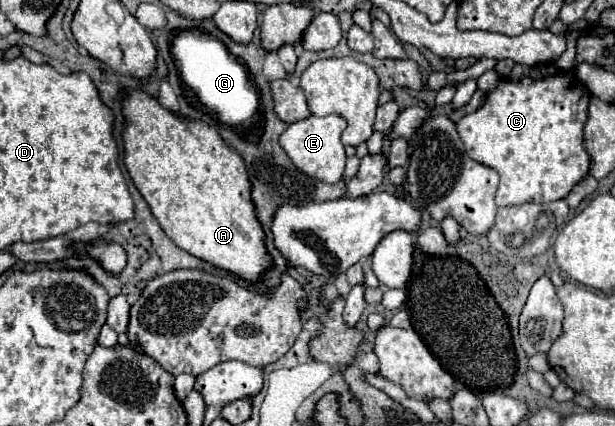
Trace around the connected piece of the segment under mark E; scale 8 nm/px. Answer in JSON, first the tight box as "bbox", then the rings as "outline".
{"bbox":[279,114,347,184],"outline":[[[311,114],[305,120],[289,124],[287,130],[279,136],[279,144],[301,172],[321,182],[335,184],[341,180],[345,168],[345,148],[341,144],[341,132],[345,130],[345,126],[347,126],[345,120],[337,114],[323,116],[323,118]]]}

